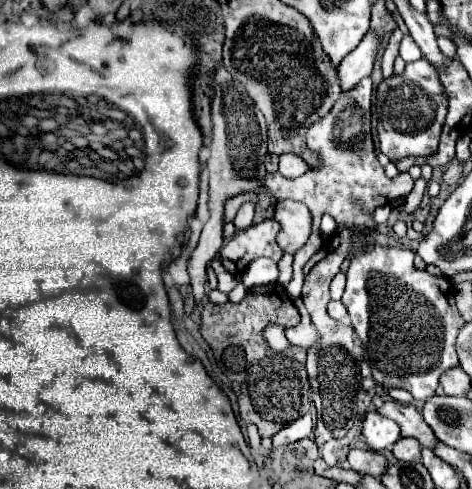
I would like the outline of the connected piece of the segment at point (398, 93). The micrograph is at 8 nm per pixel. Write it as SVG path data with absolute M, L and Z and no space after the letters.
M426 59L406 63L402 75L392 75L390 79L384 79L376 91L380 151L388 155L392 163L408 155L434 155L438 151L446 109L448 97L444 95L444 87L438 79L436 69Z

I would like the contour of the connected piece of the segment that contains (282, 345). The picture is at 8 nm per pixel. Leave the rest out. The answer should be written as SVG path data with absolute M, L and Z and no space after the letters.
M268 325L266 329L264 329L264 341L268 343L268 347L270 349L274 349L274 351L286 351L286 333L284 333L284 327L282 325Z

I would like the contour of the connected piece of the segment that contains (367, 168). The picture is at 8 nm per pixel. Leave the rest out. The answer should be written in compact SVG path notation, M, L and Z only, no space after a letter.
M366 77L362 79L354 89L344 91L330 113L322 119L318 119L314 125L308 127L306 141L310 151L316 151L320 157L318 167L310 167L304 175L298 179L284 179L282 175L268 175L264 187L270 191L270 195L276 201L292 199L304 203L310 213L312 213L312 235L308 243L294 255L293 277L285 287L288 297L296 300L301 297L304 283L304 265L312 257L310 251L320 249L320 219L324 213L331 215L337 224L350 224L356 227L366 227L366 229L376 229L376 221L372 219L372 213L376 207L388 205L396 199L404 199L412 187L414 179L410 173L400 173L394 179L388 179L384 175L382 165L378 163L378 157L374 153L374 143L372 143L372 127L370 127L370 101L372 101L372 79Z

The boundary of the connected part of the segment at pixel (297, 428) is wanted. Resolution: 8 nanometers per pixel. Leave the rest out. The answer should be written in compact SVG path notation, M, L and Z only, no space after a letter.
M304 415L300 419L296 419L292 425L284 427L278 435L272 437L272 443L274 447L282 447L286 443L294 443L298 439L306 439L306 437L312 437L312 429L314 429L314 421L310 415Z

